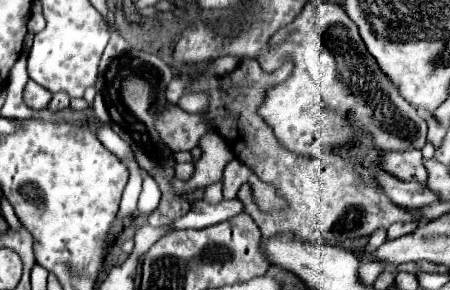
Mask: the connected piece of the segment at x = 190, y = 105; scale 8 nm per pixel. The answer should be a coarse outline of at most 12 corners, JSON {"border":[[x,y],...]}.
{"border":[[200,94],[182,96],[178,106],[188,112],[200,112],[206,98]]}

